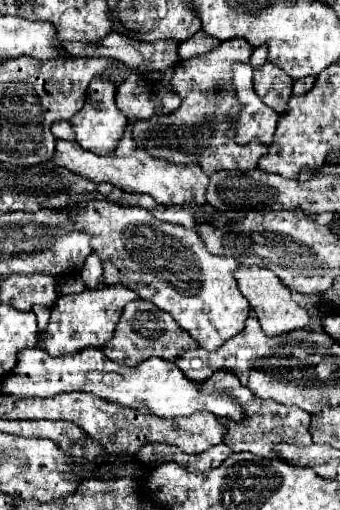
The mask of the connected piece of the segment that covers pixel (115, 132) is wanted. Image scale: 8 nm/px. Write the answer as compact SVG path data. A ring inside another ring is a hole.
M94 77L88 85L88 93L86 93L86 105L82 107L72 119L70 125L76 133L76 143L80 143L86 151L92 151L96 155L106 155L112 153L112 149L116 149L124 127L126 127L126 117L122 113L118 113L118 107L114 103L114 77Z

